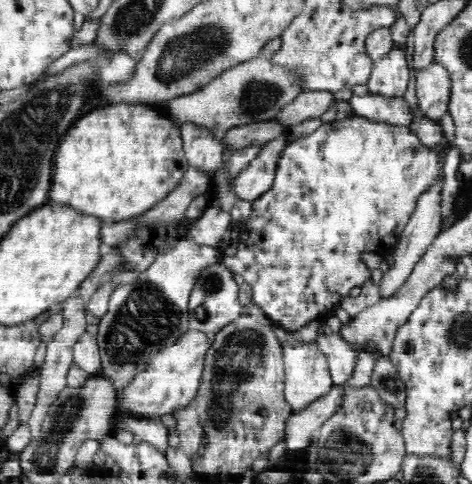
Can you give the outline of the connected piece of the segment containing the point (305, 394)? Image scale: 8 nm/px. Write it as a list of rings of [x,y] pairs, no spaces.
[[[287,331],[285,341],[280,343],[285,371],[284,398],[289,407],[297,412],[305,409],[316,399],[327,395],[335,385],[330,377],[326,355],[321,353],[315,340],[309,344],[301,344],[295,340],[293,332]]]

